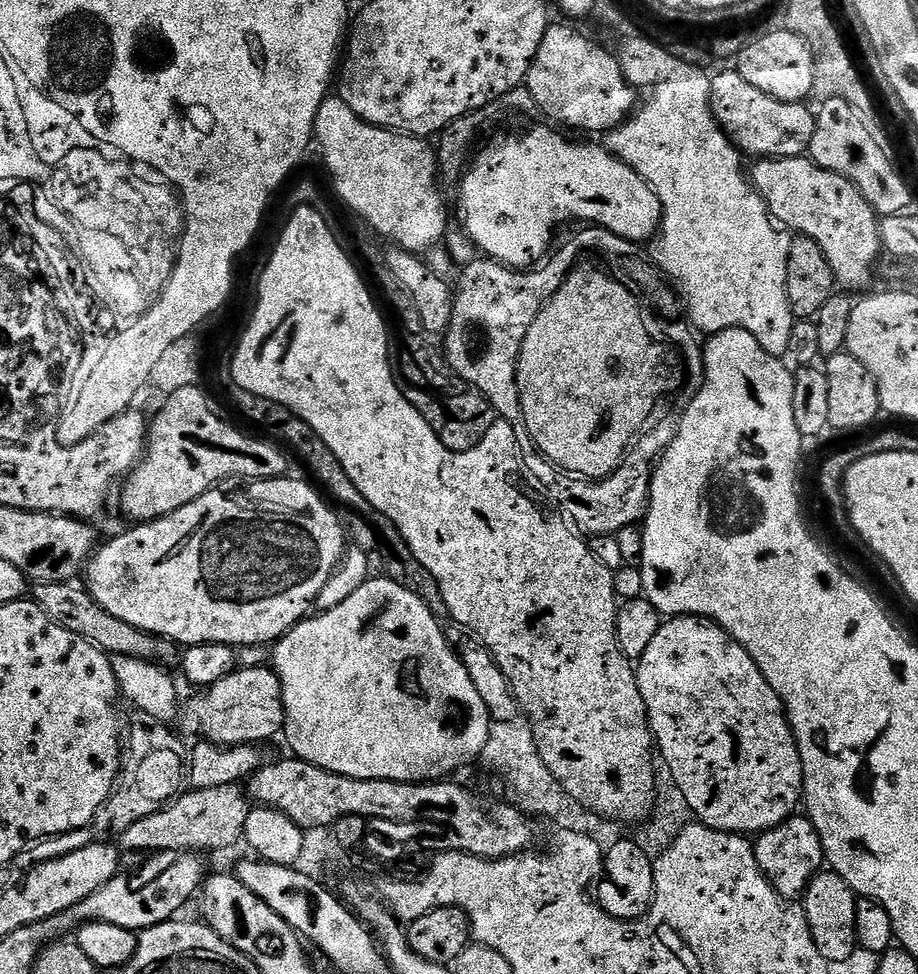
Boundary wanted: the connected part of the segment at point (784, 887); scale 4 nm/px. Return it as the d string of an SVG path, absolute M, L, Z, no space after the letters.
M793 814L777 828L759 833L755 837L754 847L756 861L764 871L765 878L771 882L772 889L789 902L799 901L803 897L808 884L826 864L818 830L804 814Z

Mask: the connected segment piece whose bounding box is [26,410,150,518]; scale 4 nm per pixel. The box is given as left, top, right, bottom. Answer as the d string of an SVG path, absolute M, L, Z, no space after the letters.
M129 410L106 422L97 432L90 434L79 444L73 445L72 468L64 478L54 478L54 486L48 486L38 500L27 504L29 512L50 512L73 518L92 518L104 508L108 495L127 477L128 473L144 458L148 442L149 417L137 410Z

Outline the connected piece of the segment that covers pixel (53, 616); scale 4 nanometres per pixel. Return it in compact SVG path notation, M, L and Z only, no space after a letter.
M72 582L59 584L37 583L34 588L34 600L43 608L47 616L58 626L70 630L74 634L83 636L85 640L96 645L97 648L121 656L138 656L145 660L159 662L161 665L171 665L171 660L178 656L178 648L173 641L152 635L150 632L140 632L135 624L122 622L122 618L114 618L83 587L75 588Z

